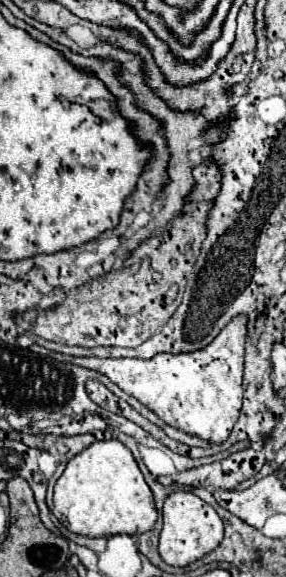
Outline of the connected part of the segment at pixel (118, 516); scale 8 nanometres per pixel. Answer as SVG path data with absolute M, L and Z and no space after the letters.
M95 441L69 459L53 493L53 515L71 531L85 537L111 537L117 533L141 535L153 529L157 509L143 473L121 441Z

